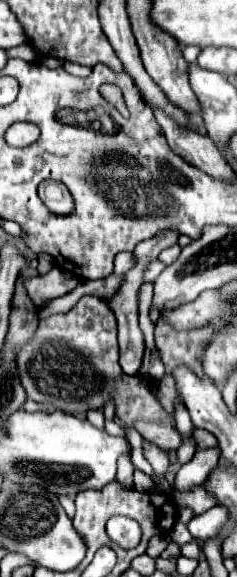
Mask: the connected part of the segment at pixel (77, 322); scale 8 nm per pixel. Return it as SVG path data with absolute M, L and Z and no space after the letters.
M84 296L70 312L40 320L36 336L18 352L16 364L30 400L48 404L52 410L76 414L80 408L102 408L112 398L116 412L124 412L124 424L136 428L142 438L166 450L176 450L182 444L182 436L172 424L174 420L164 412L146 382L124 376L118 364L116 318L100 298Z

